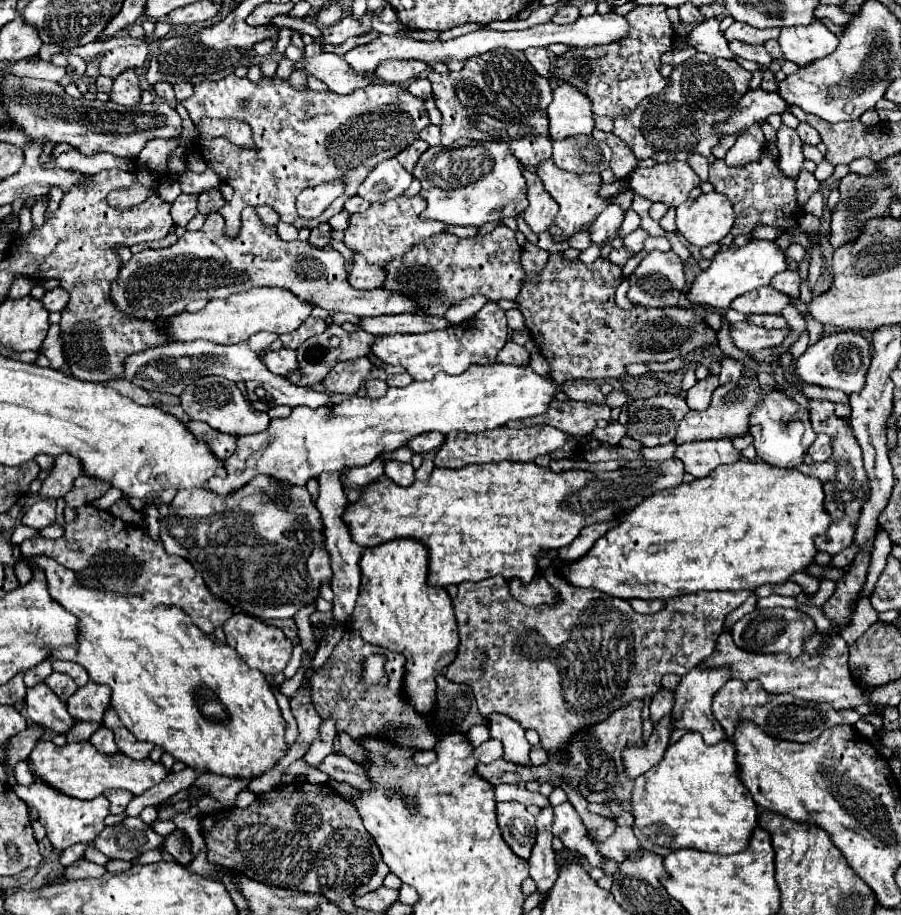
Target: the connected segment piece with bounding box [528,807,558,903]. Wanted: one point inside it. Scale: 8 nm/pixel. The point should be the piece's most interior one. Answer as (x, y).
(543, 870)

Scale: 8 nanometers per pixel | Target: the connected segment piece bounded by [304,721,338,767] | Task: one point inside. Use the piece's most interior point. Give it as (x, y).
(324, 745)

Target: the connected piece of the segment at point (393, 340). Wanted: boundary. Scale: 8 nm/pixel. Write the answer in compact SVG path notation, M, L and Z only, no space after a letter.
M490 301L484 305L476 317L450 325L442 331L430 331L424 334L390 334L376 337L372 341L372 353L390 365L402 365L414 381L432 381L432 377L440 371L448 375L458 375L468 369L468 365L492 365L496 361L498 351L508 341L508 327L506 327L506 315L504 311Z

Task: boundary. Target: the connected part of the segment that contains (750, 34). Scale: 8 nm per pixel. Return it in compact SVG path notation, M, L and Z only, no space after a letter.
M734 21L724 33L722 33L728 41L742 41L742 43L766 43L768 39L778 39L780 35L780 29L756 29L756 27L750 27L750 25L744 25L744 23L738 23Z

